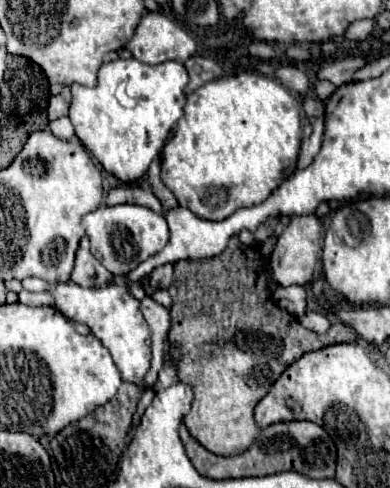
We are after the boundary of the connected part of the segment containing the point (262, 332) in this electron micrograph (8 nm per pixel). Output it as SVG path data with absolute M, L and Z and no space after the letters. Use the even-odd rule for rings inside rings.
M232 237L226 251L216 257L174 263L174 281L168 289L174 301L170 309L172 327L168 333L170 355L176 361L178 379L190 385L194 391L192 409L184 417L184 425L188 427L190 435L214 455L238 455L254 443L260 433L252 415L254 405L270 391L282 371L292 365L300 355L322 349L332 343L356 341L354 329L344 323L334 323L322 335L302 327L296 317L290 317L288 311L282 311L276 303L272 303L270 289L266 289L266 281L270 281L270 271L266 271L266 263L260 259L256 249L246 249L246 245L238 241L238 237Z

